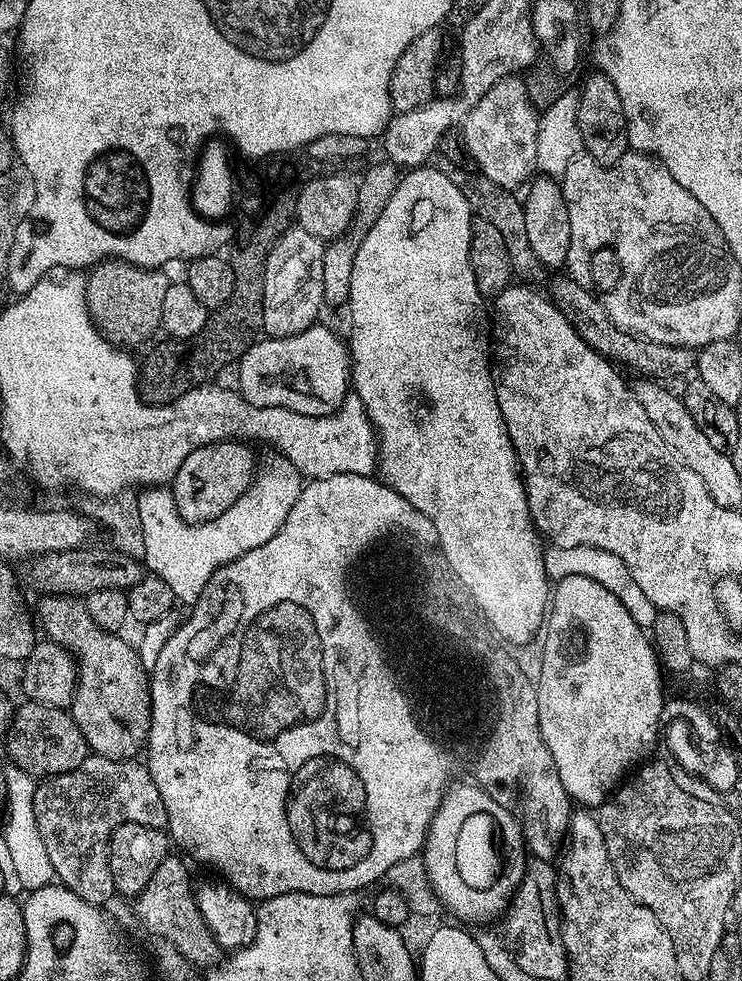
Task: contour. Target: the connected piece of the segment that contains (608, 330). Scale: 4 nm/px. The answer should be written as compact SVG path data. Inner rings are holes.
M560 274L552 284L550 299L562 315L574 326L574 330L599 356L605 356L613 365L621 369L629 368L632 372L640 372L641 377L657 382L672 382L675 376L691 373L696 366L697 353L682 346L666 346L662 342L642 340L639 336L632 336L626 330L618 328L606 310L600 305L595 292L591 288L584 288L567 274Z

